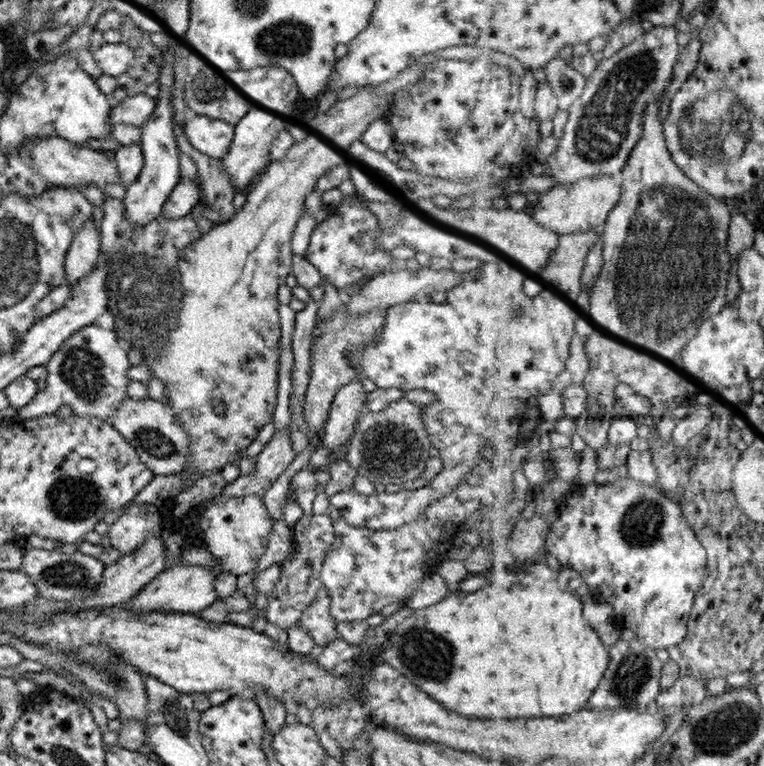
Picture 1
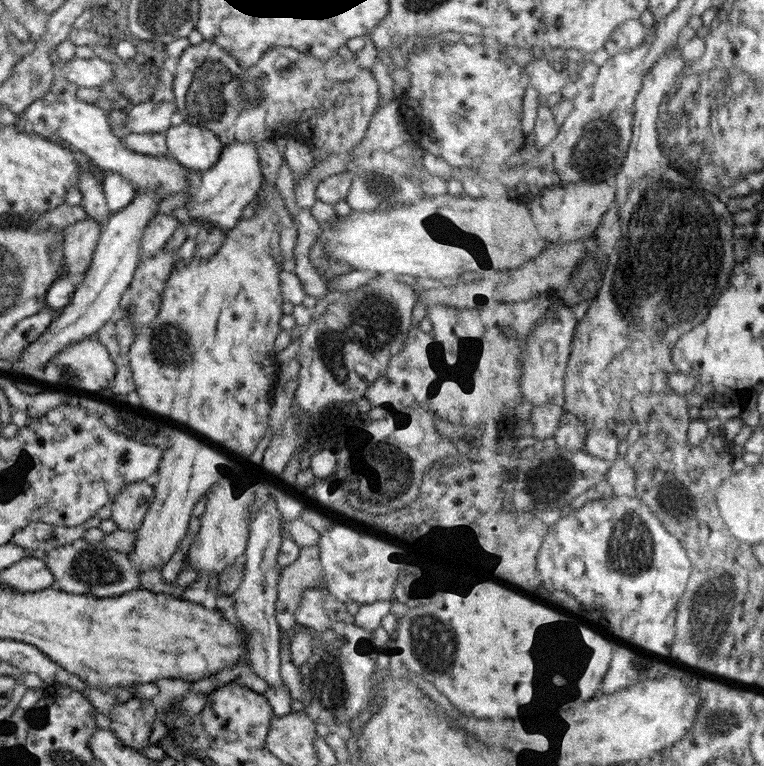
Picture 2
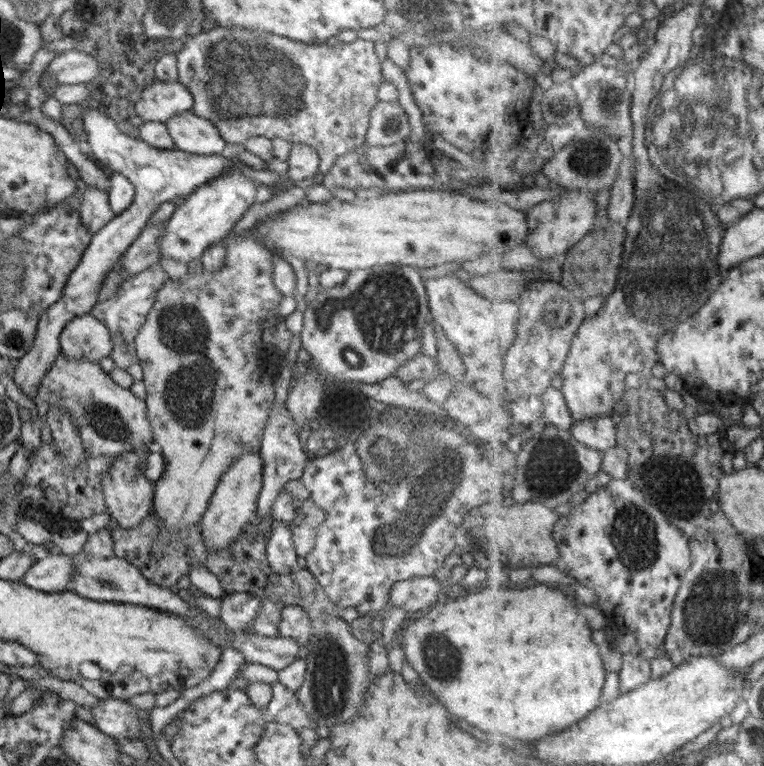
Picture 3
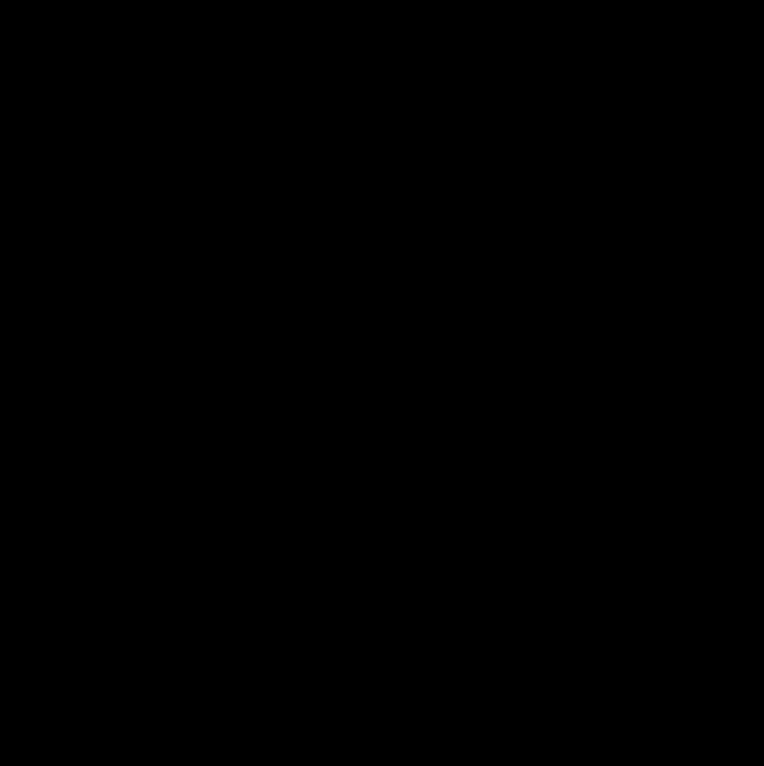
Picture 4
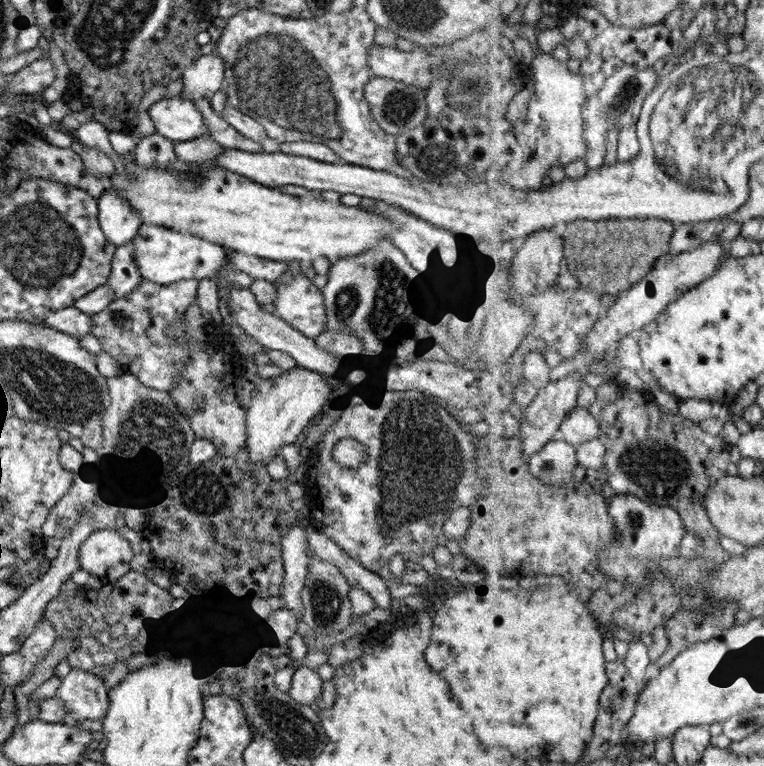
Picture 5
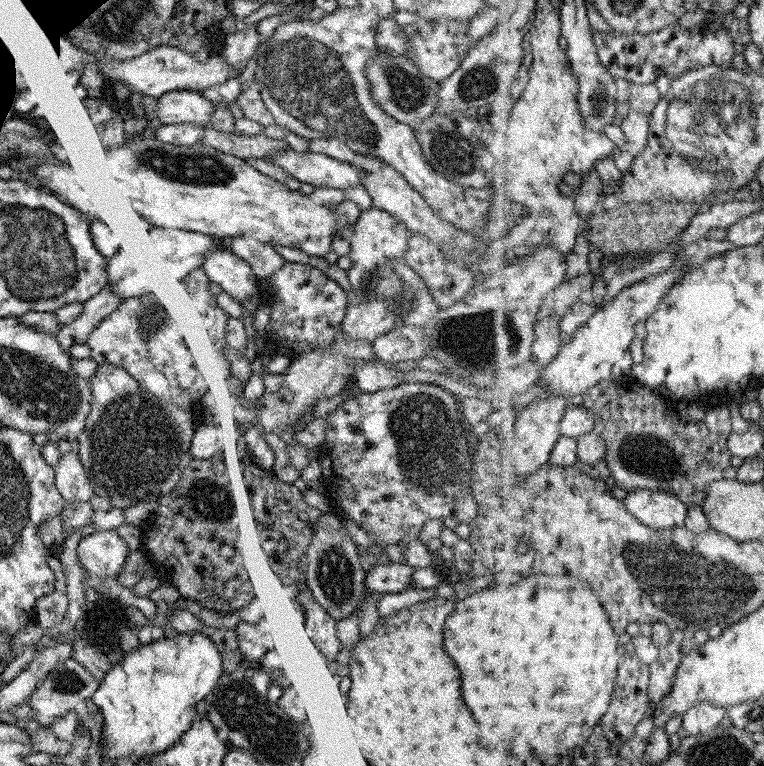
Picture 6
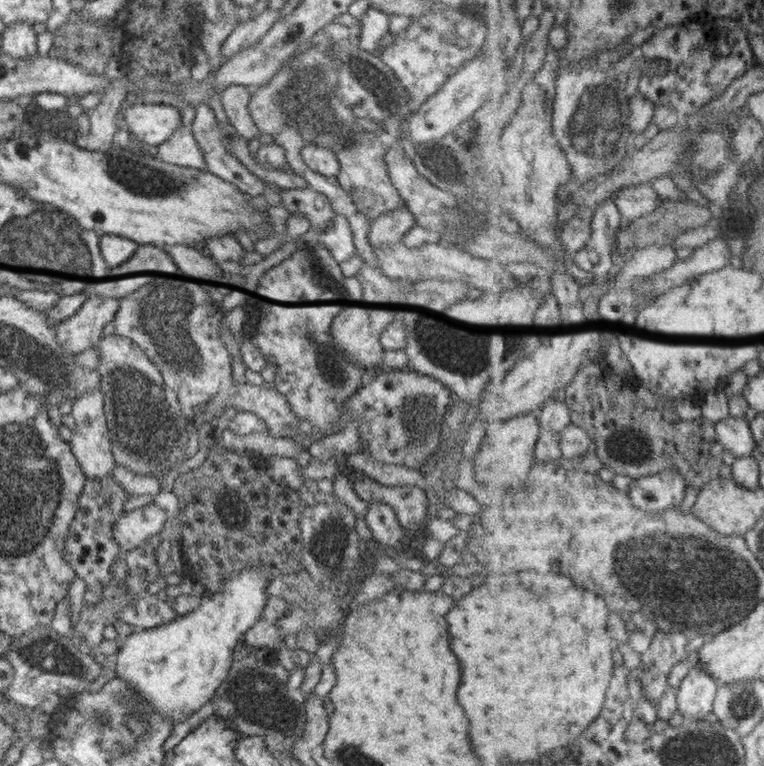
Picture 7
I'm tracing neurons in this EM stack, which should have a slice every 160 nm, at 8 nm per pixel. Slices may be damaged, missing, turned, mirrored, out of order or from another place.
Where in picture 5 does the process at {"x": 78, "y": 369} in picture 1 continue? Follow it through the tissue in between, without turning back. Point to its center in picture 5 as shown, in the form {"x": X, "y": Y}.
{"x": 69, "y": 321}

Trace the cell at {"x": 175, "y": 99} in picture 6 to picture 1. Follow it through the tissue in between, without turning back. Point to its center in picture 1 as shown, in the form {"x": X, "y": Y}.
{"x": 212, "y": 138}

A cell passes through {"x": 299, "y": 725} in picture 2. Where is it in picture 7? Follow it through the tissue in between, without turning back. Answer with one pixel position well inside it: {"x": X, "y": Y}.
{"x": 251, "y": 753}

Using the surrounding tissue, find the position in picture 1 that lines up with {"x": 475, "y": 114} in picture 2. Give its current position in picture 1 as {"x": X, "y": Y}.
{"x": 467, "y": 124}

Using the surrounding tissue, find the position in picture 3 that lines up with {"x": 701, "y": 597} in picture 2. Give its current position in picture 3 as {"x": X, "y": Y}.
{"x": 706, "y": 585}

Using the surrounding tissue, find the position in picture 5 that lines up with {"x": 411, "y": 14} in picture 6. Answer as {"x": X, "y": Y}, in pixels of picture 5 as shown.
{"x": 397, "y": 20}

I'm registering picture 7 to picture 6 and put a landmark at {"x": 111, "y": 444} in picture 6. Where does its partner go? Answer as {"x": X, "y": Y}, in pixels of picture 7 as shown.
{"x": 126, "y": 430}

